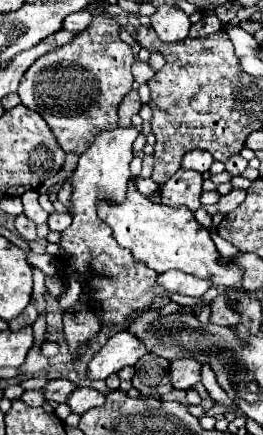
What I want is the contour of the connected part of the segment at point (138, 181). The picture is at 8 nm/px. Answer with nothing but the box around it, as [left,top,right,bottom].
[135,176,160,197]

